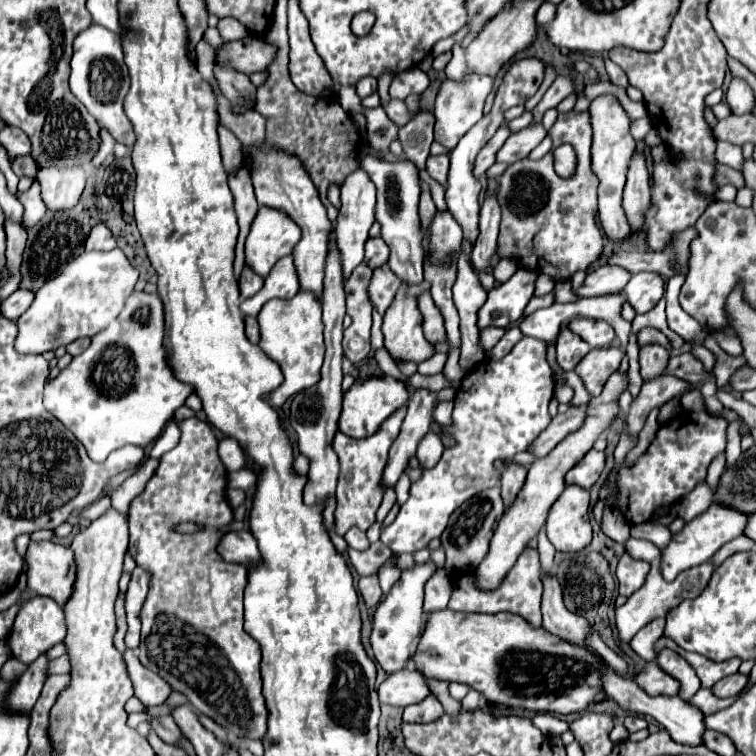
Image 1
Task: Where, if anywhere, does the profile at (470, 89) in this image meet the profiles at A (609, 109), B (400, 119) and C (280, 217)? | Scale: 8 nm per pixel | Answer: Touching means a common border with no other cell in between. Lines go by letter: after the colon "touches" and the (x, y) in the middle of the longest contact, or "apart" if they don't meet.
A: apart
B: apart
C: apart

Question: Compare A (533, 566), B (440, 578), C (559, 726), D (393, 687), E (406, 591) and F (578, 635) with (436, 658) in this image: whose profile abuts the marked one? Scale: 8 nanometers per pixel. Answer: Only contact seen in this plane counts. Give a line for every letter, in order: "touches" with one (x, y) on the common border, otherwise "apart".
A: touches (495, 613)
B: touches (435, 610)
C: touches (551, 713)
D: touches (419, 670)
E: touches (422, 624)
F: touches (563, 637)

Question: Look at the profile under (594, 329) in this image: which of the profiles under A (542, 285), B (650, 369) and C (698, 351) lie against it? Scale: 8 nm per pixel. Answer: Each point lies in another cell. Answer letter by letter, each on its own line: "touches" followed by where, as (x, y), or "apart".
A: apart
B: apart
C: apart

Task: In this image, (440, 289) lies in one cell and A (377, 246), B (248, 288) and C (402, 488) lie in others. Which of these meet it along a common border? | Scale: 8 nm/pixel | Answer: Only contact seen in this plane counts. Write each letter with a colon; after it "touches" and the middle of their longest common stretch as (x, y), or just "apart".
A: apart
B: apart
C: apart

